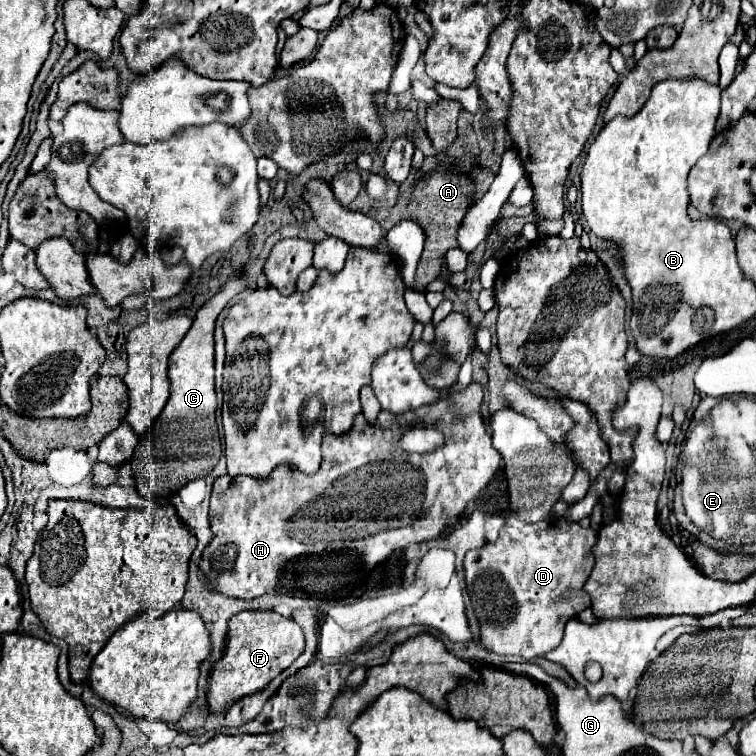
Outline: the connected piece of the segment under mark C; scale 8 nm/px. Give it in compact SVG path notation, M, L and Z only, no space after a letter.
M233 276L231 280L227 280L227 284L201 306L201 310L193 318L193 326L181 340L181 346L177 346L169 356L169 400L161 416L155 420L155 426L151 426L151 434L139 436L131 458L135 490L149 502L179 492L187 482L205 478L221 458L223 448L215 420L217 398L213 380L213 326L219 312L233 296L237 296L245 288L245 284L245 276Z

